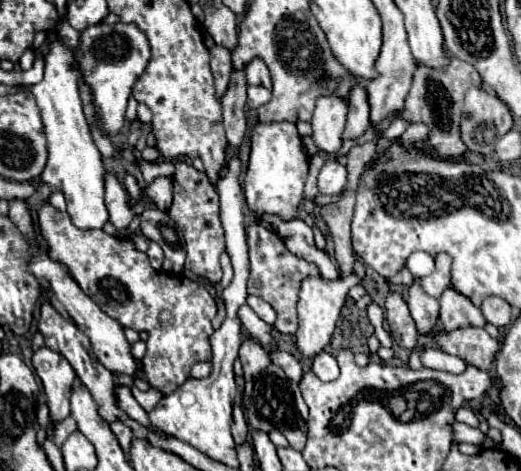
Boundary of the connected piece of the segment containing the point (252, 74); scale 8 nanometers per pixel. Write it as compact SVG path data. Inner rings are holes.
M254 58L248 68L246 68L246 80L250 86L264 86L268 90L272 90L272 80L268 74L266 64L260 58Z

